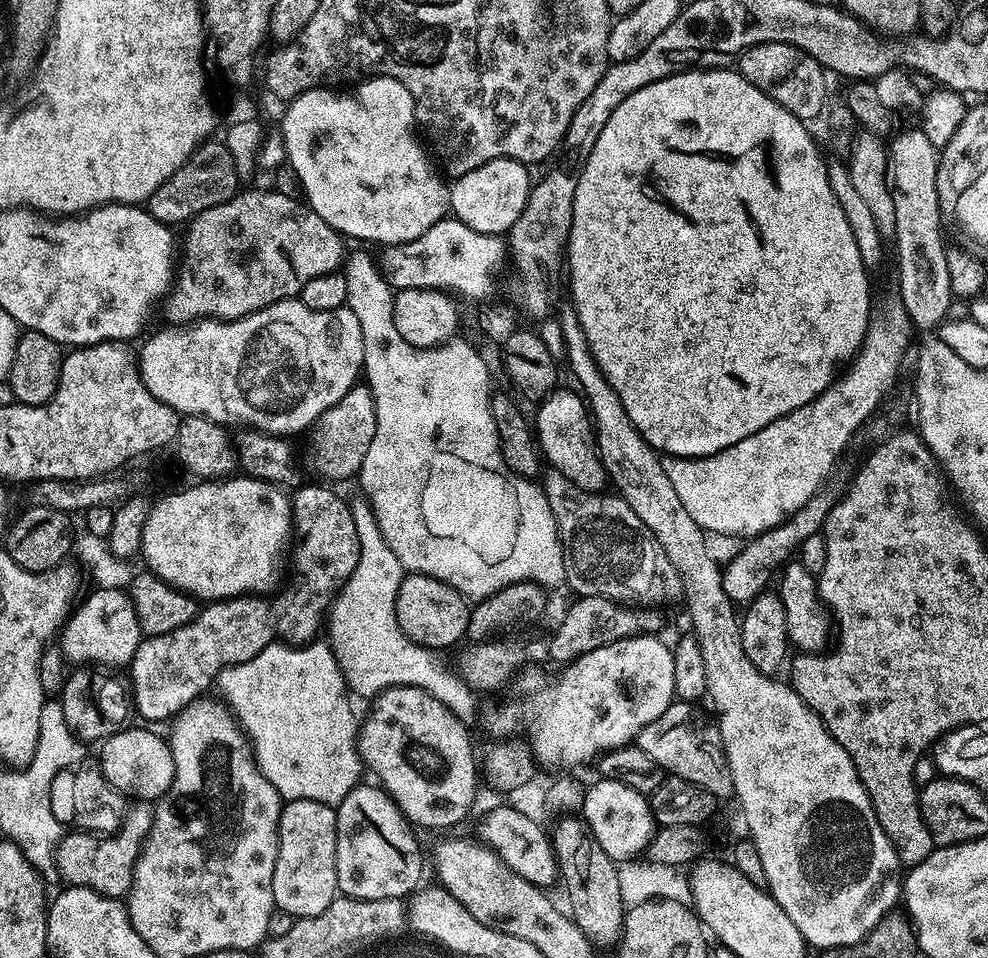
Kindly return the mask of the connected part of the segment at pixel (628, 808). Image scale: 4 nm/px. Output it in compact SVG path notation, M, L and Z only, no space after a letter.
M597 779L597 784L588 784L582 805L583 823L593 840L615 862L637 859L652 842L658 825L652 818L652 806L645 793L634 790L622 782Z

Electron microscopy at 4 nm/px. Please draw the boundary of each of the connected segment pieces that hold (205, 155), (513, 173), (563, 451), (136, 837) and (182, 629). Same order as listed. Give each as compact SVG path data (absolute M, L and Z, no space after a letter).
M216 138L209 139L193 151L191 158L182 165L146 202L148 212L169 226L183 225L192 220L202 210L210 210L210 206L224 204L235 196L241 187L242 179L235 170L235 162L224 142Z
M494 158L451 181L448 193L450 212L470 230L487 236L503 237L511 233L514 222L522 214L532 193L533 177L528 177L529 165L510 158Z
M560 386L539 401L537 408L540 409L536 412L536 420L534 416L534 431L543 459L566 474L574 486L587 492L603 493L609 483L608 472L600 460L600 451L596 449L596 434L585 397L579 391L567 392Z
M136 802L132 805L125 811L119 828L111 834L72 830L61 839L56 846L55 857L60 880L65 885L89 888L99 896L127 897L128 890L132 887L132 871L136 868L136 859L140 857L140 849L148 836L154 811L153 805L148 802Z
M245 594L243 596L234 596L231 600L218 600L215 602L208 602L197 611L196 616L190 622L186 622L184 626L178 626L178 630L174 630L170 634L162 634L161 636L149 636L141 639L138 650L134 654L130 671L132 671L132 690L130 689L130 696L132 702L134 700L139 714L146 720L165 720L171 721L191 700L201 699L205 695L204 692L208 687L213 687L214 681L219 677L220 671L223 668L233 668L235 664L242 662L250 662L250 658L254 658L260 651L266 647L267 644L275 644L277 641L283 642L289 646L303 646L309 642L317 639L316 631L321 631L322 625L326 620L326 613L329 607L324 605L324 600L287 600L285 596L281 595L279 598L268 599L264 604L256 604L256 594Z

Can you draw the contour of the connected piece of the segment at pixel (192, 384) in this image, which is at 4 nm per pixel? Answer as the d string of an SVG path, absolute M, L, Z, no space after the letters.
M298 298L279 300L277 304L260 308L256 312L251 312L249 316L243 316L237 320L227 321L223 318L204 318L187 326L164 326L161 332L154 333L141 348L138 348L138 363L144 389L150 390L150 394L154 394L154 398L158 398L163 404L170 406L176 412L184 416L205 416L206 419L223 426L246 424L242 426L247 426L249 429L258 432L271 433L281 438L288 438L291 432L302 431L301 433L303 433L305 430L311 429L316 419L327 408L337 404L357 383L364 367L362 326L358 322L358 318L351 306L335 308L334 310L310 310L310 306L306 306Z

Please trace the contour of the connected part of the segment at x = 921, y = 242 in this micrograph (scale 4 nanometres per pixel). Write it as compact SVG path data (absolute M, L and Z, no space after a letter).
M923 129L899 132L889 143L889 177L894 201L894 228L898 264L898 299L917 329L935 329L954 302L949 284L949 264L944 244L943 220L938 206L938 150Z

